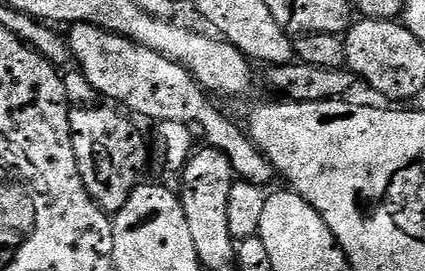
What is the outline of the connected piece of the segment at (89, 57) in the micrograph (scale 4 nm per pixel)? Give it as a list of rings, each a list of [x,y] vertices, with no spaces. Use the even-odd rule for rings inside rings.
[[[74,23],[69,29],[68,44],[73,64],[78,64],[78,69],[86,76],[87,83],[100,96],[107,97],[110,100],[107,102],[123,110],[131,109],[126,110],[131,114],[139,113],[142,117],[151,117],[154,123],[171,121],[191,127],[202,125],[202,133],[206,136],[205,144],[225,155],[228,163],[232,163],[235,178],[263,187],[269,186],[270,180],[275,180],[274,165],[251,141],[249,132],[243,126],[241,129],[236,122],[229,121],[209,101],[211,98],[207,90],[199,85],[194,74],[185,65],[132,39],[118,33],[109,33],[95,25]]]

